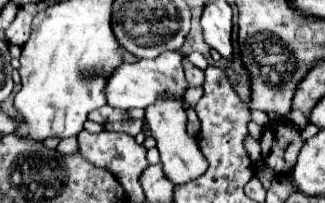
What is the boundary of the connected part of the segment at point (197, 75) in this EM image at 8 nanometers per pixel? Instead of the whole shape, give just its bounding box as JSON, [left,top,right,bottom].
[183,57,205,87]

